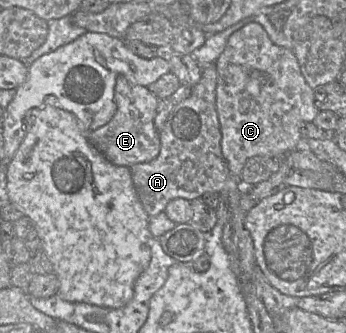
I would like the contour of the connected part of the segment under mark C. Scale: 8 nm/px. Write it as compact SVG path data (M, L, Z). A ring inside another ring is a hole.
M250 23L230 36L215 65L221 149L236 179L241 180L242 169L250 157L282 158L304 147L300 125L313 122L319 109L315 105L314 89L305 81L291 49L275 45L260 24Z

